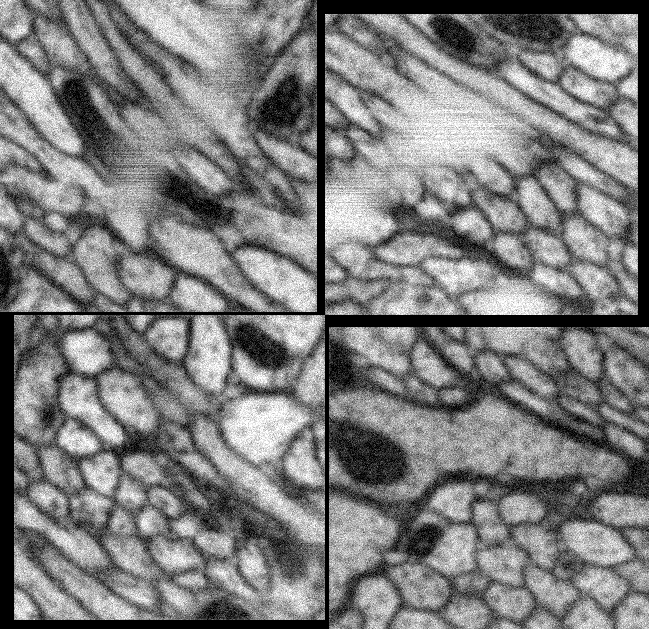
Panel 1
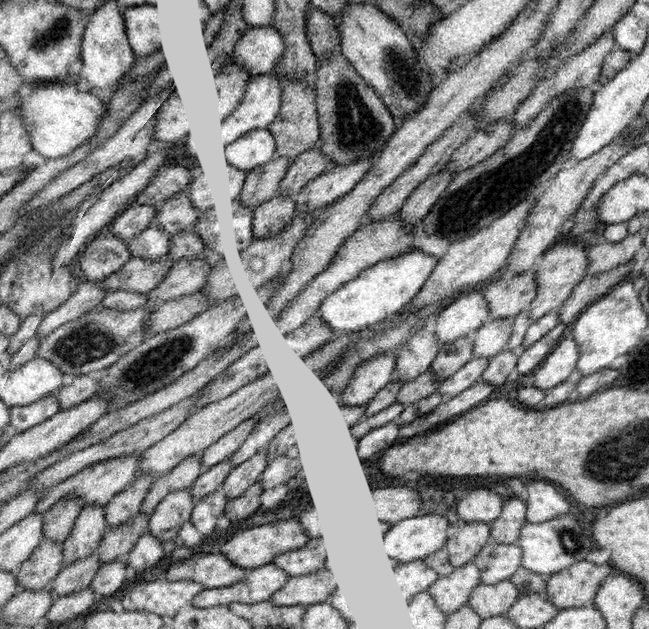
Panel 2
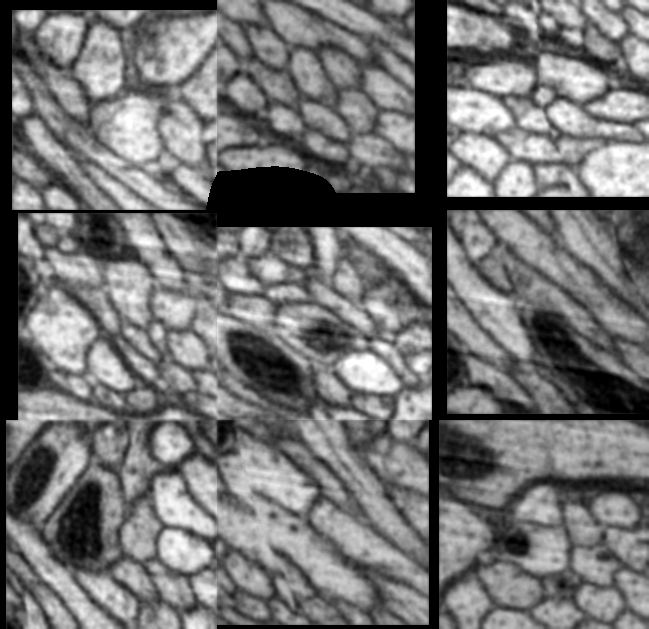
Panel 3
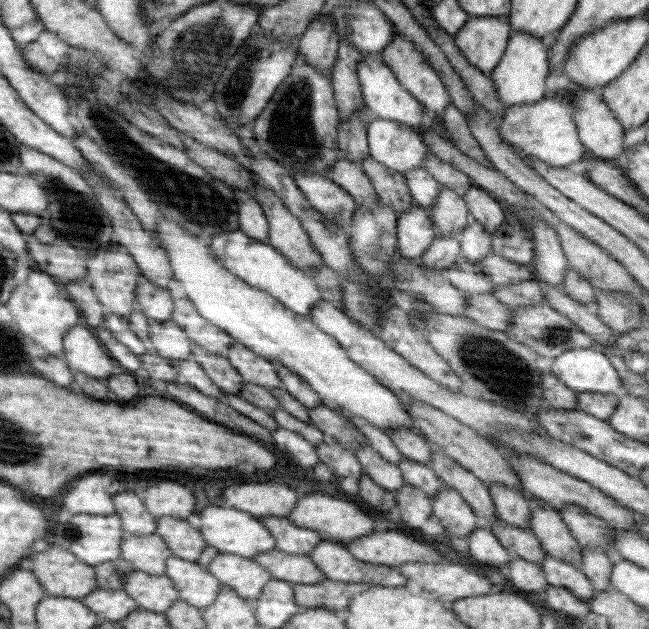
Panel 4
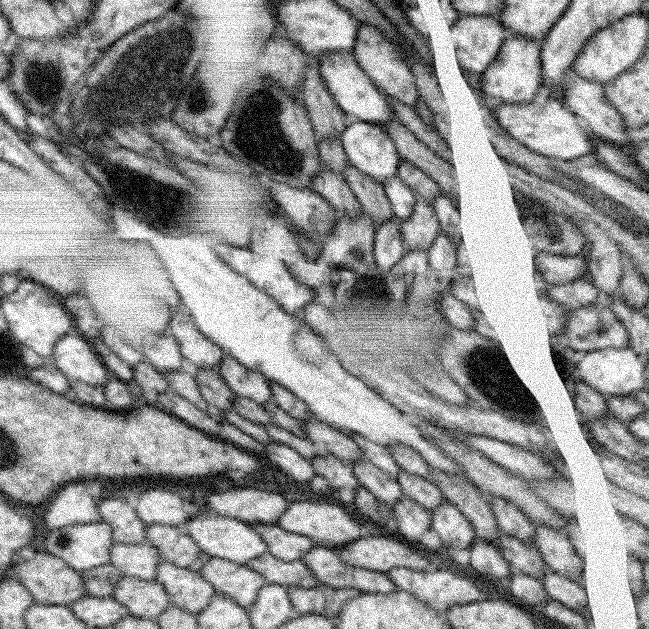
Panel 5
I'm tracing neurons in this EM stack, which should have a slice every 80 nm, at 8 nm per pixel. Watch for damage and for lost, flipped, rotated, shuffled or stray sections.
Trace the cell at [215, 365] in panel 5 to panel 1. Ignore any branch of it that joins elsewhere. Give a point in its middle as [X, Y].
[189, 294]

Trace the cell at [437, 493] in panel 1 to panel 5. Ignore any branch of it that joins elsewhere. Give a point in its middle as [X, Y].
[75, 506]

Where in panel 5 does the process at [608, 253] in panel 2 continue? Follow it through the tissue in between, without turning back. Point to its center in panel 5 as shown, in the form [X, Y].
[65, 278]

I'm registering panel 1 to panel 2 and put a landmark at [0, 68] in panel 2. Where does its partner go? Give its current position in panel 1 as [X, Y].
[309, 378]

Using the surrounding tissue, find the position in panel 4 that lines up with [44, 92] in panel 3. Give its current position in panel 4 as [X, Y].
[469, 94]

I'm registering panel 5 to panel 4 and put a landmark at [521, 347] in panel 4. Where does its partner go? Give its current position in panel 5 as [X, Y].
[556, 342]

